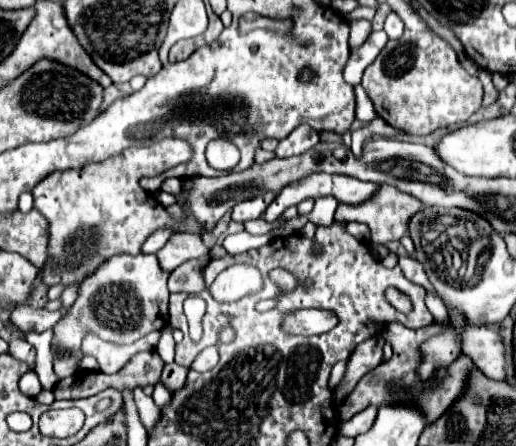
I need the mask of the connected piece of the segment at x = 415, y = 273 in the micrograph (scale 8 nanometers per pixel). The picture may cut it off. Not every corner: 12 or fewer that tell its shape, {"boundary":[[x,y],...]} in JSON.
{"boundary":[[400,256],[400,268],[408,280],[434,290],[422,264],[410,256]]}

